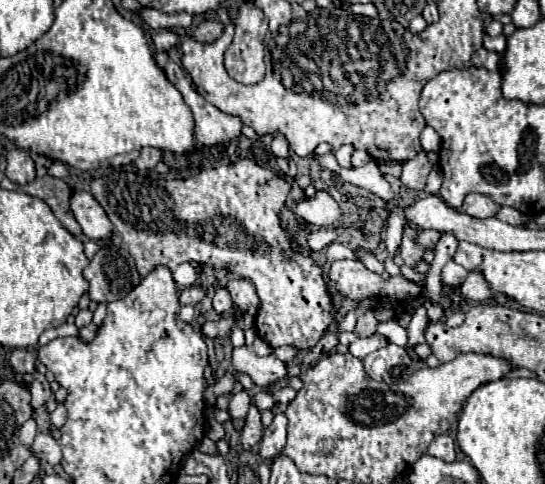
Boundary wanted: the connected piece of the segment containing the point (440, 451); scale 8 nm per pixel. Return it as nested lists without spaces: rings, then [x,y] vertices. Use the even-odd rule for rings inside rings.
[[[436,435],[434,441],[428,445],[428,455],[442,459],[442,461],[454,461],[456,459],[456,449],[454,449],[454,441],[448,435]]]

